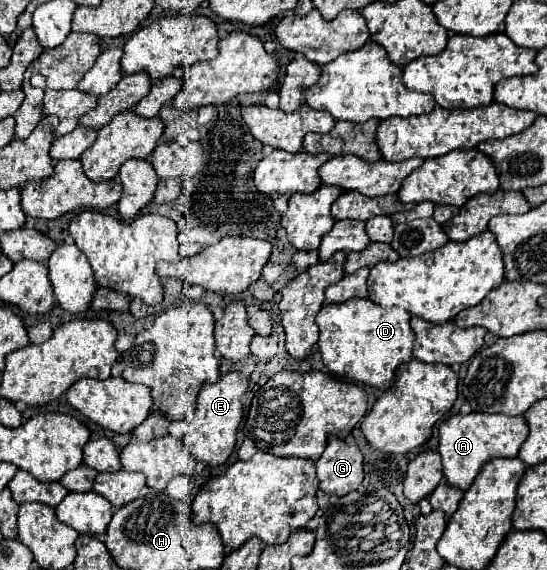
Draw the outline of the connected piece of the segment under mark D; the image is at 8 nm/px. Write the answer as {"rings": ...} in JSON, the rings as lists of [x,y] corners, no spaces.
{"rings":[[[351,298],[341,304],[325,304],[315,318],[321,334],[319,348],[323,364],[339,378],[387,390],[393,384],[397,366],[413,360],[415,334],[409,320],[411,314],[405,308],[385,308],[369,298]]]}

